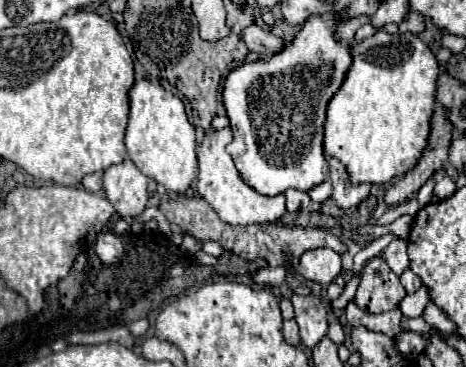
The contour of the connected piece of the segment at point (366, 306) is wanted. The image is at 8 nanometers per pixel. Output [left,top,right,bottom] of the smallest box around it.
[355,255,405,313]

